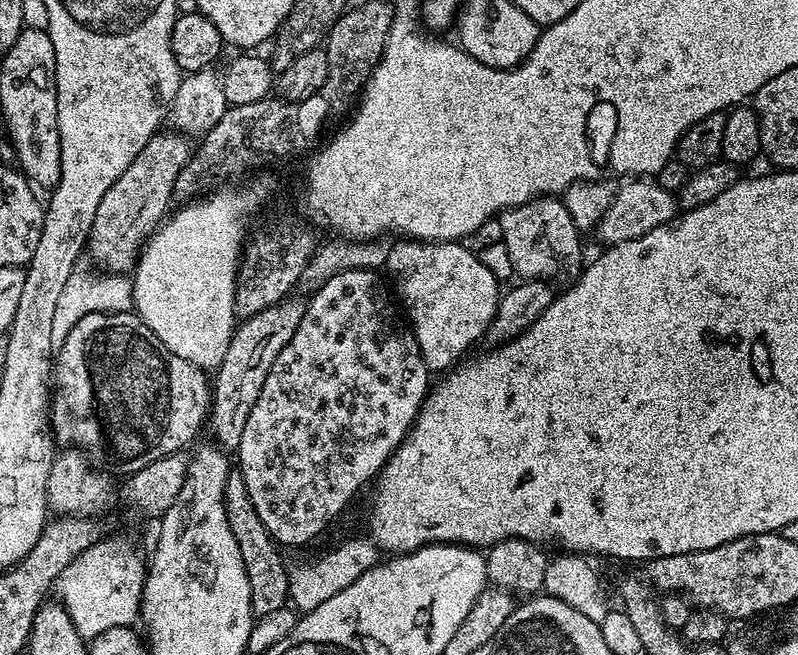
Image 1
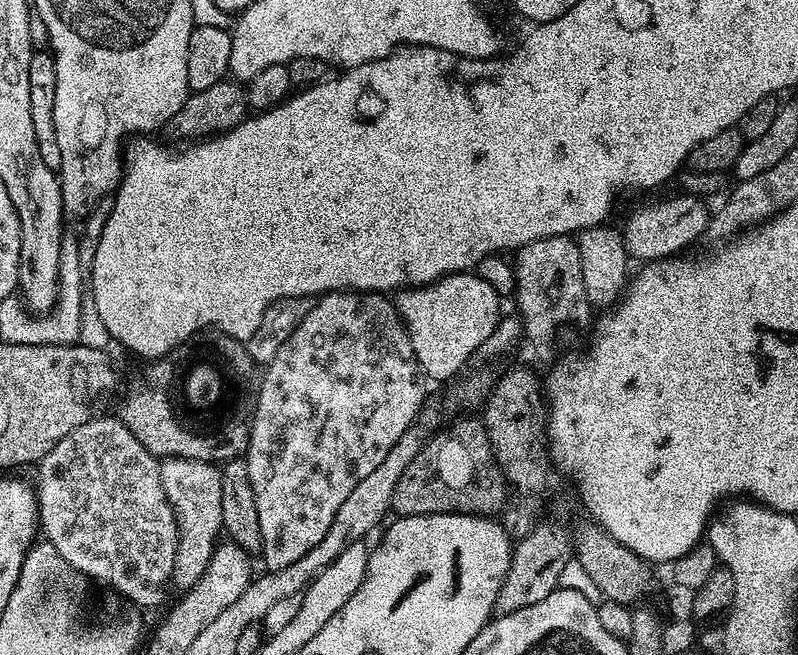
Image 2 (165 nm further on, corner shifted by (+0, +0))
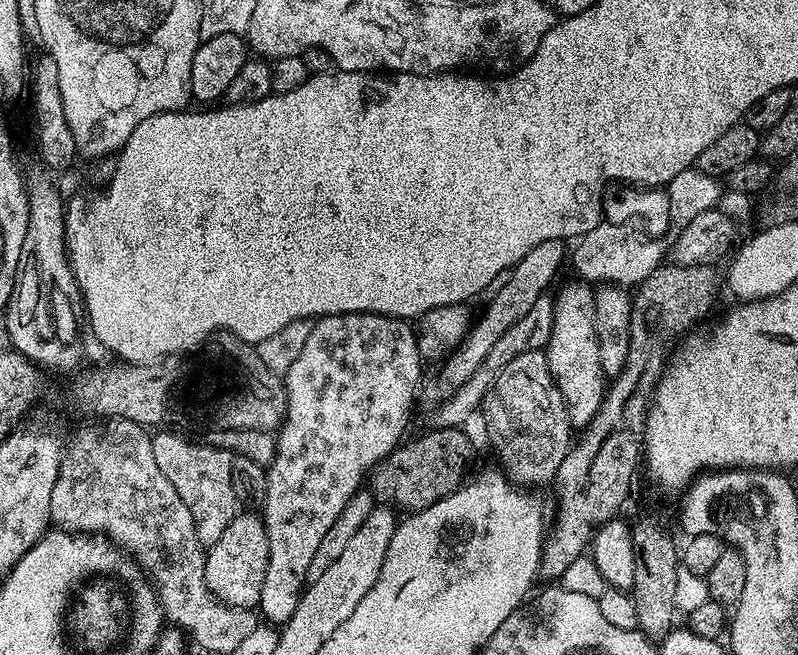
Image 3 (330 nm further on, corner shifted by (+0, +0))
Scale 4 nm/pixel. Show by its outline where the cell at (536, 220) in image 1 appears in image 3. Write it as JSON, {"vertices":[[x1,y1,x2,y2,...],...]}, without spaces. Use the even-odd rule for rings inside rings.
{"vertices":[[570,284,555,295,553,330,544,352,551,376,566,404,568,421,576,430,584,429,593,420,606,391,606,377,599,364,599,342,595,330,595,293,589,285,580,284]]}

